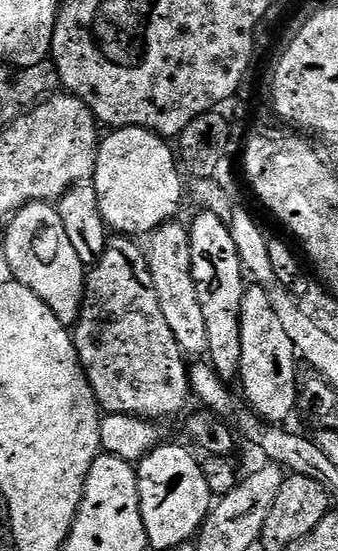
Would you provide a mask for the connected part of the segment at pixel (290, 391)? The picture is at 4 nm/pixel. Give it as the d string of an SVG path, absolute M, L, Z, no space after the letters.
M248 284L241 299L241 367L238 380L243 381L242 396L246 404L268 423L286 422L286 417L296 412L300 386L295 385L295 361L295 348L281 319L277 319L273 311L273 303L269 303L269 295L265 295L261 286Z

